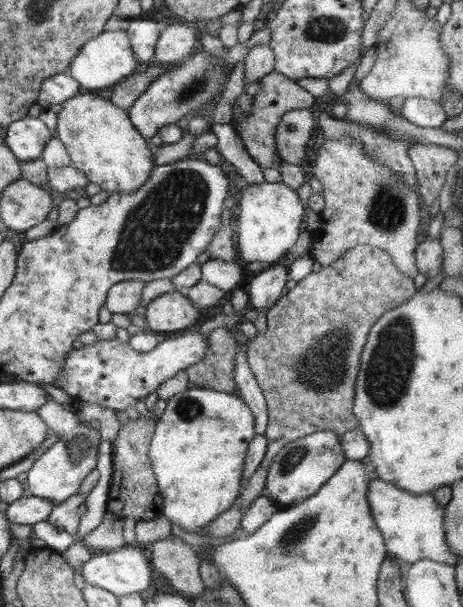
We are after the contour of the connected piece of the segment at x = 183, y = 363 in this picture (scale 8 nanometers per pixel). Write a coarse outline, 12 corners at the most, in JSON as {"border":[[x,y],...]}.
{"border":[[190,332],[150,352],[98,340],[55,382],[79,407],[125,410],[205,357]]}

